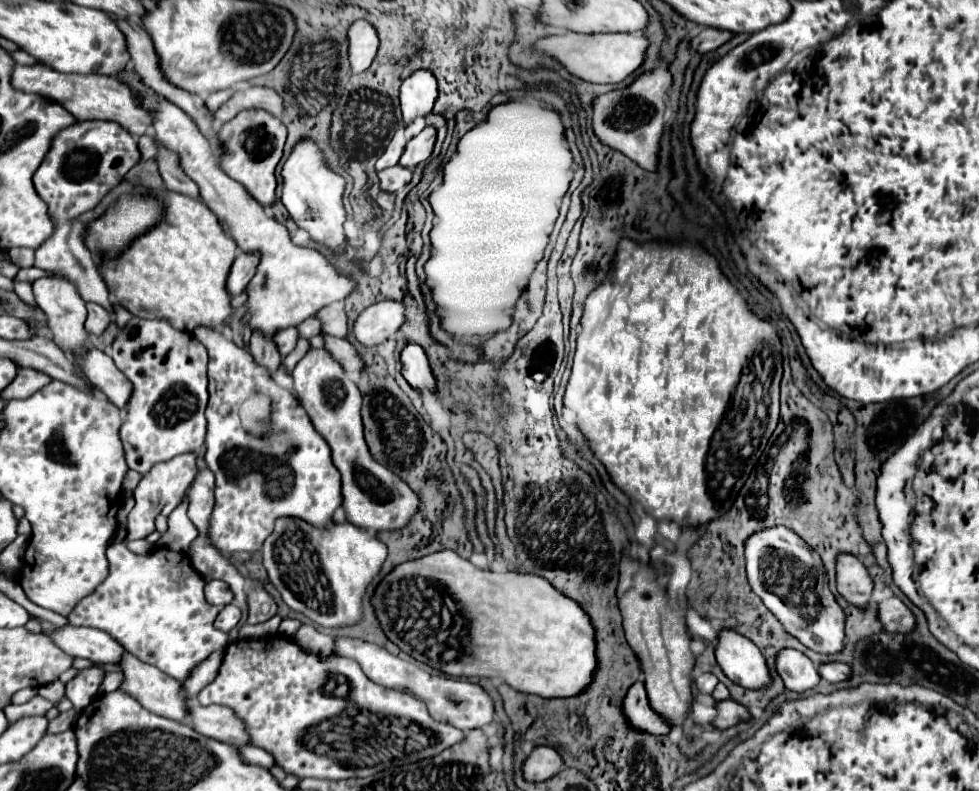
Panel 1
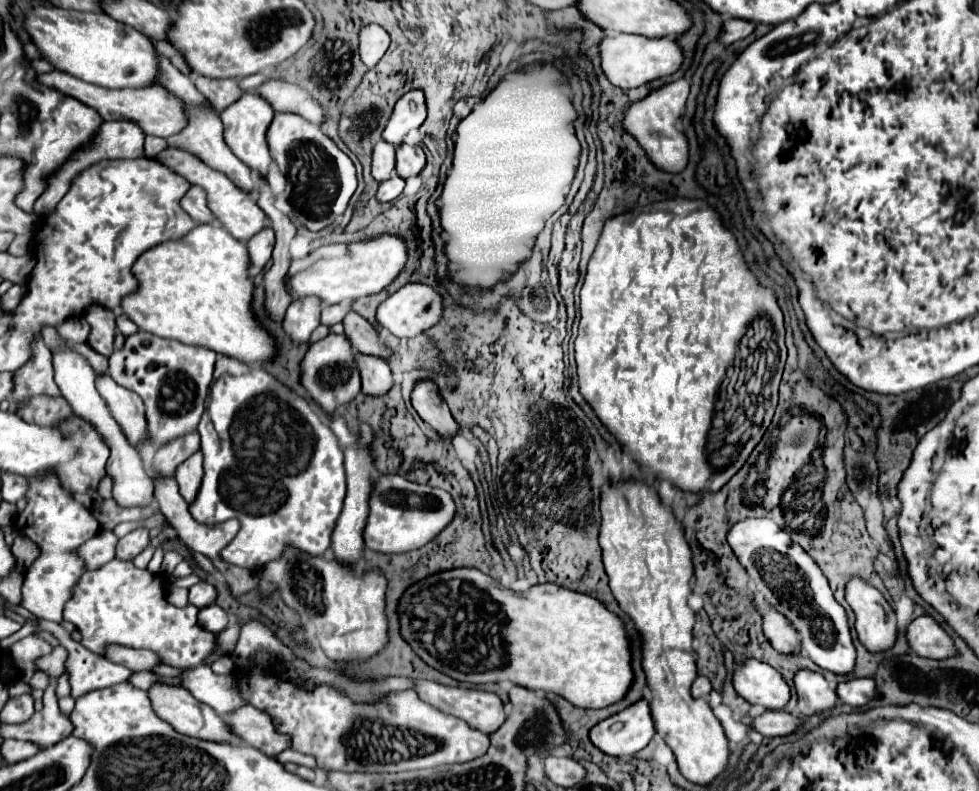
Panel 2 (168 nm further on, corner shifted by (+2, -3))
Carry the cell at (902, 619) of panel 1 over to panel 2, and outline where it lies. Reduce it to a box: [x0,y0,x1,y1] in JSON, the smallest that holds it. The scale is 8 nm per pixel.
[908,616,958,660]

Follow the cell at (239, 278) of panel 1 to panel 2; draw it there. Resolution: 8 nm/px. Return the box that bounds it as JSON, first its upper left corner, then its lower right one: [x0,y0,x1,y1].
[248,225,276,268]

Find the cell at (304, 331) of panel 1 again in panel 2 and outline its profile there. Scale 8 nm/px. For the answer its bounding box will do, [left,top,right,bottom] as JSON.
[322,302,352,326]

